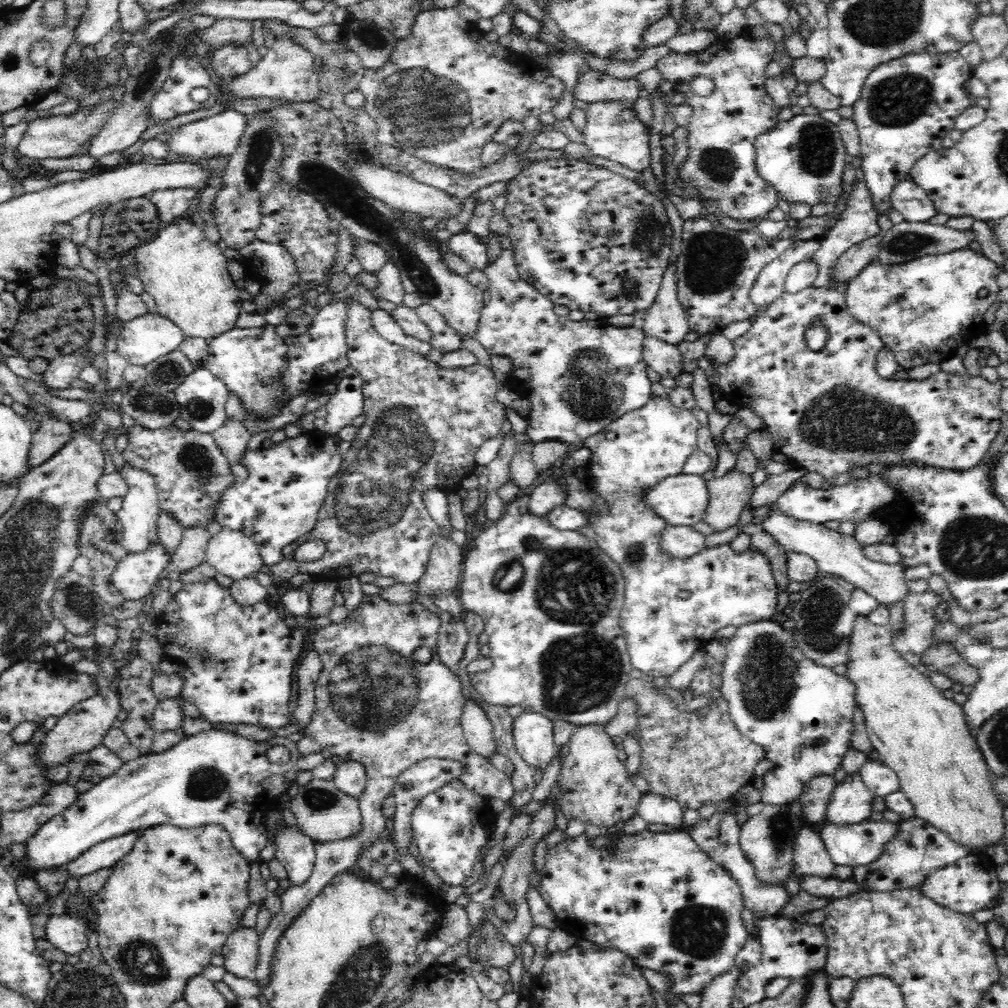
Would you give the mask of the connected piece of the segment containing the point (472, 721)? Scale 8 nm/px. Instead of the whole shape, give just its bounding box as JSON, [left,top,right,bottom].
[461,702,497,763]

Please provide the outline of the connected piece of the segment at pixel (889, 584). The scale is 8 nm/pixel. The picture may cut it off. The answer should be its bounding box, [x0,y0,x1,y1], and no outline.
[760,510,910,608]

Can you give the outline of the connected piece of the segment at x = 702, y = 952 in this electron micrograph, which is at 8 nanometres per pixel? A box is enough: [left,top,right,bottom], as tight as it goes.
[537,828,749,996]

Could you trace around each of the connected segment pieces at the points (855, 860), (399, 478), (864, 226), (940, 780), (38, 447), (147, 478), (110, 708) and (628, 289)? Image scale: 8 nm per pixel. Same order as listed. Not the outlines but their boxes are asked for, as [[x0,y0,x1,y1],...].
[[820,821,898,867],[266,298,507,584],[812,178,880,288],[845,615,1007,854],[28,414,71,470],[115,462,160,554],[39,688,121,768],[503,159,673,320]]

